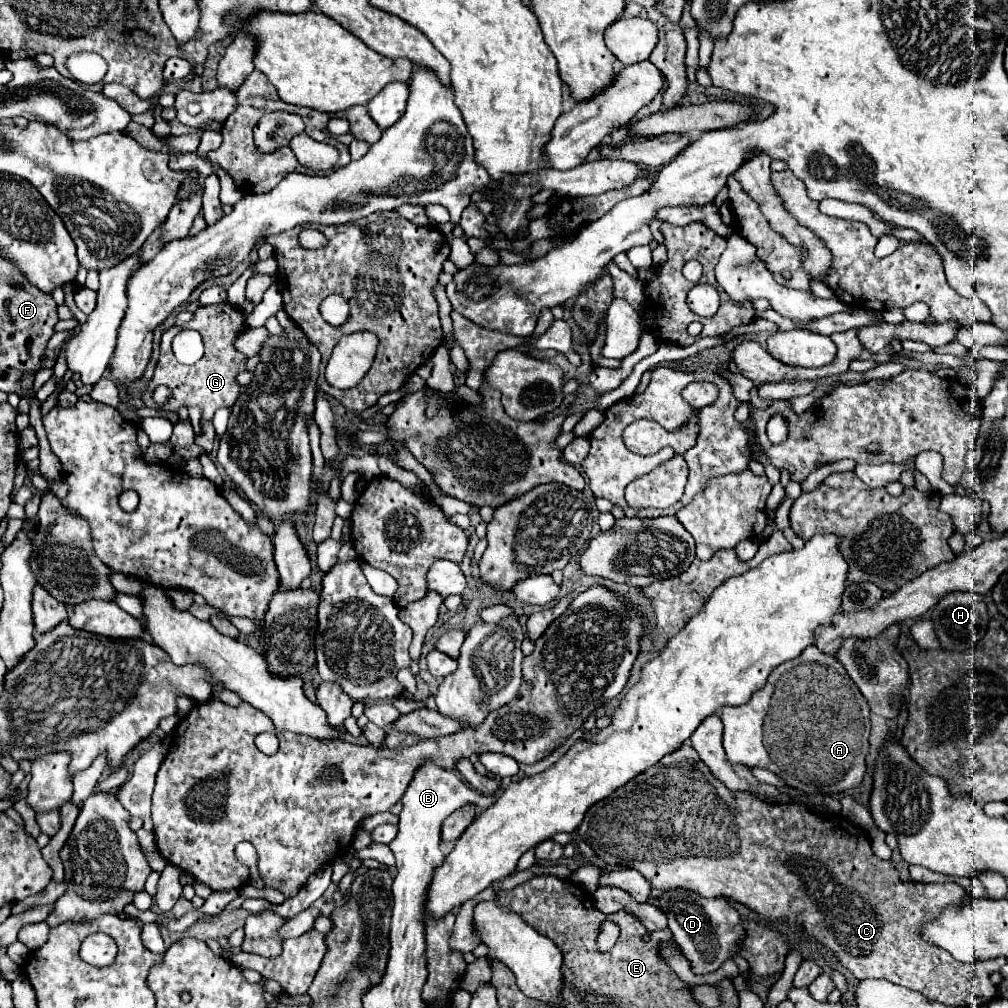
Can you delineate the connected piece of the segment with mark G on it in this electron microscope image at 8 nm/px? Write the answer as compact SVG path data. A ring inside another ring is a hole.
M212 304L212 306L200 306L192 320L184 324L184 328L192 328L198 330L204 338L204 356L200 362L196 362L194 366L184 366L176 360L174 352L172 352L172 338L180 332L178 326L172 326L168 330L164 330L162 338L160 338L160 354L158 354L158 362L156 362L156 370L152 380L146 384L144 392L142 392L142 402L148 408L156 408L156 410L168 410L168 412L178 412L182 406L198 406L202 410L202 420L212 420L214 412L218 408L230 408L234 406L234 402L238 400L238 394L242 392L242 386L236 382L236 374L246 370L246 356L242 352L236 350L236 340L238 336L248 328L246 326L246 316L242 312L240 306L234 304ZM158 384L166 384L174 396L168 400L166 406L156 406L152 402L152 392Z

